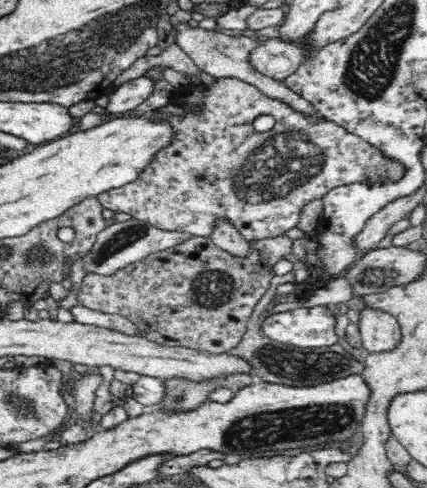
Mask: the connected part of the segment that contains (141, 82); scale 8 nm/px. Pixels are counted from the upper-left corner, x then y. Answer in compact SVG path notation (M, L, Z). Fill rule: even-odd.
M138 77L128 81L121 79L115 90L108 93L109 103L105 113L125 113L141 105L154 90L154 81L148 77Z

